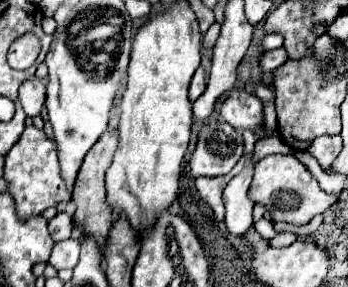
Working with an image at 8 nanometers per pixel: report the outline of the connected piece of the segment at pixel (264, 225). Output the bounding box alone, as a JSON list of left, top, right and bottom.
[254,217,277,239]

